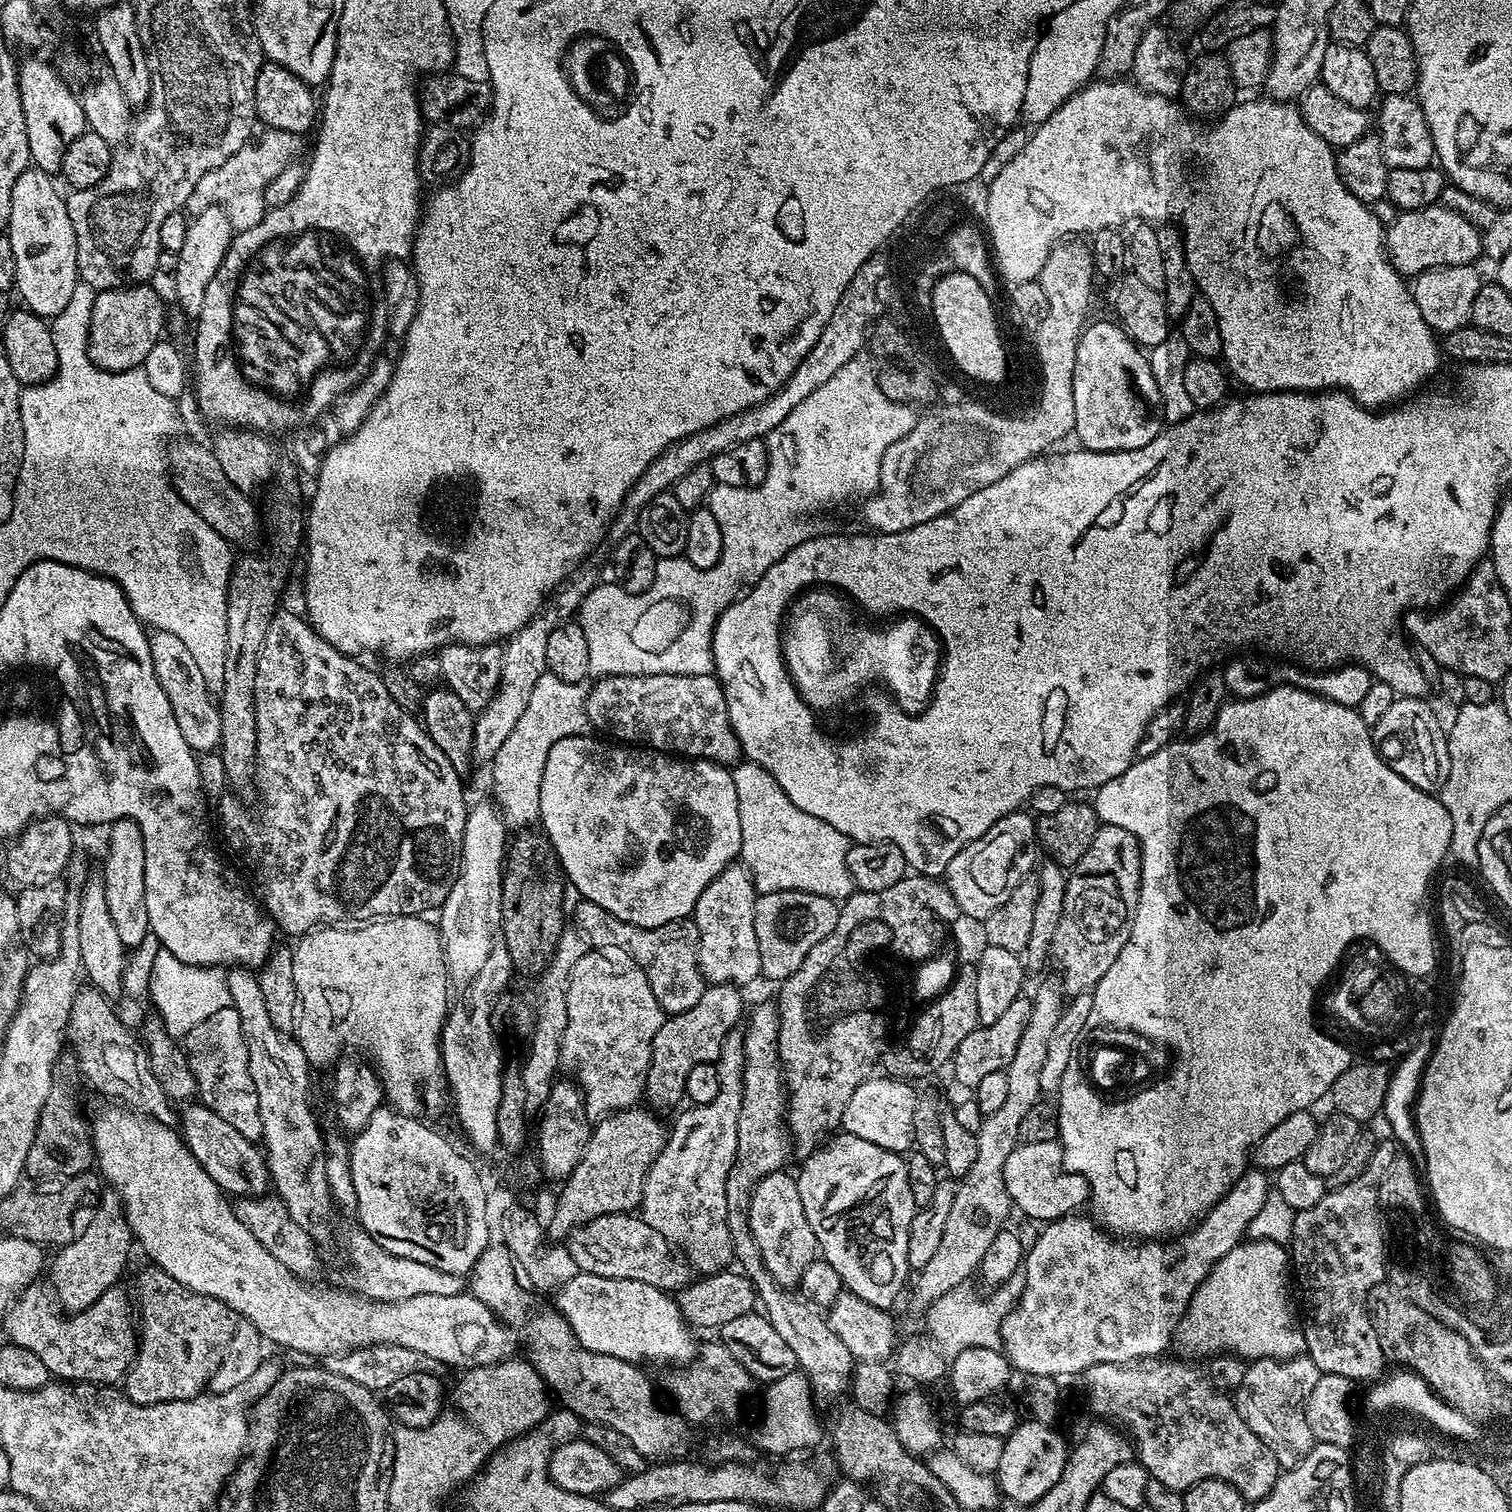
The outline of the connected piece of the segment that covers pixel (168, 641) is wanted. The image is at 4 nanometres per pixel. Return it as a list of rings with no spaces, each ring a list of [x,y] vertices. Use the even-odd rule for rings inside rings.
[[[153,631],[148,641],[154,658],[154,672],[158,674],[158,682],[162,682],[162,690],[166,690],[166,698],[170,698],[170,706],[174,710],[174,718],[178,718],[178,730],[182,730],[186,746],[190,746],[197,754],[215,753],[222,738],[220,705],[206,686],[206,678],[202,678],[198,662],[194,662],[190,650],[186,650],[186,646],[174,638],[174,634]]]

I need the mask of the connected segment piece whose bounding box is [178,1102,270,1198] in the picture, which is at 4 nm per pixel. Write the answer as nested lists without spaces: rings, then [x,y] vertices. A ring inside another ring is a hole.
[[[192,1102],[188,1108],[179,1113],[178,1128],[184,1143],[188,1145],[194,1158],[201,1163],[206,1174],[217,1183],[218,1187],[229,1197],[257,1197],[269,1191],[270,1177],[265,1153],[253,1141],[242,1138],[226,1118],[218,1118],[214,1110],[210,1110],[199,1102]]]

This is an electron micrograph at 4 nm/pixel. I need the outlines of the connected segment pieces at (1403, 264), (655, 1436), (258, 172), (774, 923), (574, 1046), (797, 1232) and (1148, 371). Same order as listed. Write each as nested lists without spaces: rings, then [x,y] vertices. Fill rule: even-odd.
[[[1437,202],[1422,210],[1400,212],[1397,219],[1387,225],[1386,247],[1396,271],[1405,278],[1415,278],[1426,270],[1442,266],[1476,264],[1482,256],[1482,232],[1470,226],[1462,214],[1454,214],[1454,210]]]
[[[555,1310],[534,1313],[528,1320],[528,1336],[532,1349],[526,1353],[527,1359],[558,1400],[560,1395],[561,1402],[574,1415],[581,1416],[576,1418],[621,1431],[634,1442],[634,1446],[638,1446],[638,1454],[645,1458],[680,1458],[685,1455],[689,1425],[679,1412],[667,1412],[656,1401],[652,1380],[640,1369],[643,1367],[631,1360],[619,1360],[583,1348],[567,1318]]]
[[[268,130],[263,134],[265,136],[257,144],[245,144],[242,150],[238,150],[238,154],[234,154],[212,172],[207,172],[203,178],[202,192],[208,195],[207,203],[221,206],[237,233],[250,230],[262,222],[266,211],[266,188],[297,159],[296,155],[304,148],[300,141],[303,139],[297,133]]]
[[[778,890],[757,895],[754,906],[754,934],[758,934],[758,946],[760,947],[760,976],[763,979],[783,982],[790,978],[806,962],[806,954],[822,942],[834,930],[838,922],[840,909],[837,901],[823,896],[822,894],[810,894],[802,890]]]
[[[589,950],[585,956],[578,958],[569,972],[567,988],[564,1004],[568,1007],[568,1022],[562,1036],[560,1063],[565,1069],[576,1071],[575,1079],[584,1093],[584,1108],[589,1117],[603,1118],[621,1108],[633,1107],[639,1101],[636,1099],[645,1095],[654,1034],[658,1034],[666,1019],[664,1007],[654,996],[646,974],[627,958],[617,958],[604,950]]]
[[[788,1170],[772,1172],[758,1182],[750,1203],[749,1222],[754,1241],[758,1242],[762,1260],[773,1274],[774,1282],[786,1289],[795,1289],[810,1262],[817,1259],[818,1245],[810,1222],[806,1222],[806,1206],[802,1206],[793,1173]]]
[[[1096,320],[1087,325],[1084,331],[1080,333],[1080,341],[1076,347],[1076,357],[1074,358],[1074,376],[1072,378],[1072,390],[1074,396],[1074,414],[1076,415],[1076,427],[1074,436],[1080,439],[1079,447],[1089,452],[1129,452],[1138,450],[1146,446],[1162,430],[1162,413],[1160,410],[1160,385],[1158,383],[1157,373],[1154,371],[1154,364],[1147,360],[1145,353],[1139,344],[1136,344],[1130,337],[1125,334],[1119,324],[1108,320]]]

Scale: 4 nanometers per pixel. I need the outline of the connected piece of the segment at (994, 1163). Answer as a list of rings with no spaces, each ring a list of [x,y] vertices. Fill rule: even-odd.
[[[1054,979],[1038,985],[1036,996],[1033,995],[1031,1001],[1030,1022],[1026,1022],[1026,1030],[1018,1041],[1018,1054],[1014,1054],[1014,1059],[1006,1070],[1007,1097],[996,1113],[984,1117],[981,1129],[976,1132],[978,1155],[974,1166],[970,1166],[968,1173],[956,1184],[942,1243],[930,1257],[930,1262],[919,1269],[917,1276],[920,1277],[912,1288],[912,1304],[920,1310],[926,1310],[947,1291],[970,1280],[972,1272],[974,1274],[979,1269],[982,1258],[986,1258],[990,1242],[994,1242],[994,1238],[1005,1231],[1007,1224],[1004,1223],[1007,1222],[1008,1215],[1013,1215],[1014,1205],[1004,1181],[1006,1158],[1010,1158],[1017,1144],[1021,1143],[1018,1126],[1022,1126],[1022,1117],[1030,1110],[1030,1106],[1042,1098],[1042,1066],[1046,1063],[1054,1026],[1064,1013],[1066,996],[1061,985]]]

